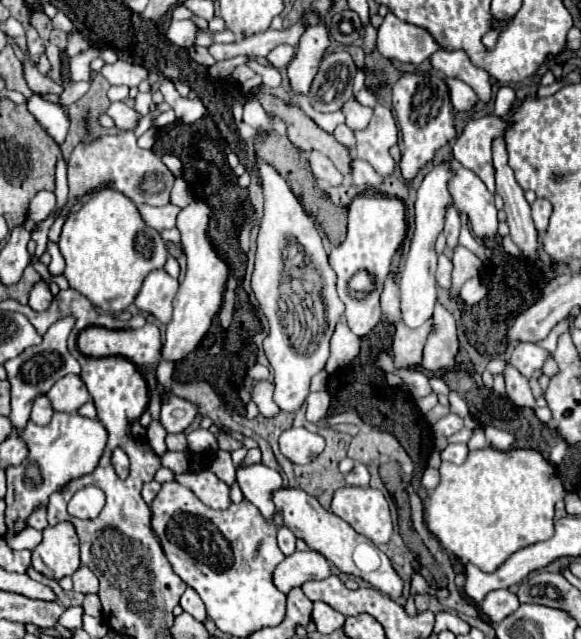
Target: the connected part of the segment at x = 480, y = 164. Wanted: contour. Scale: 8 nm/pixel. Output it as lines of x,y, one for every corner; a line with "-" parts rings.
496,115
472,119
466,123
462,135
456,139
452,151
454,159
462,167
474,171
492,193
494,193
494,167
492,167
490,143
494,137
504,135
504,131
506,131
506,121

